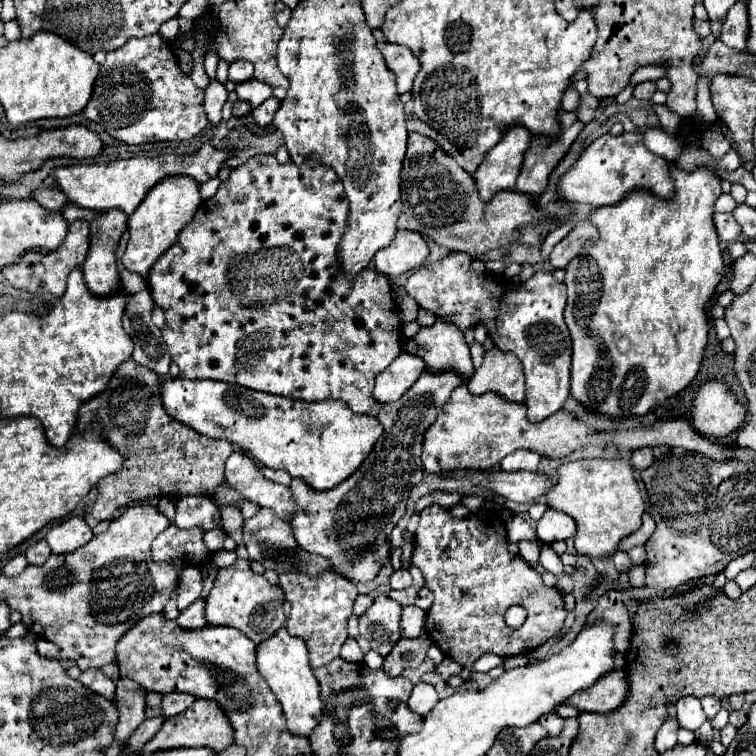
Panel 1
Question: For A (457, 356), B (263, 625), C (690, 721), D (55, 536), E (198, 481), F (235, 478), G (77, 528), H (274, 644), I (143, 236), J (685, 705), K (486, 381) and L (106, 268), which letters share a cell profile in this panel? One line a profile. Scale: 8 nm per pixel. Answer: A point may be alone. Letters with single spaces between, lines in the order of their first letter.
A
B
C J
D G
E
F
H
I
K
L

